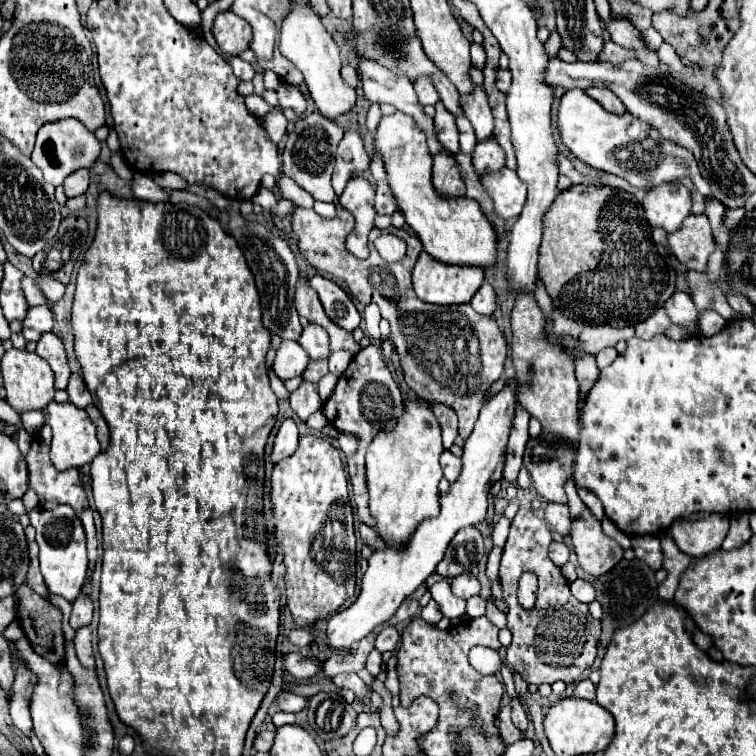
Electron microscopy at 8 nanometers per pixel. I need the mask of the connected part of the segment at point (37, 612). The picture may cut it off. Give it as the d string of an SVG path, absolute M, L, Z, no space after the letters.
M28 585L18 589L22 605L18 611L22 629L30 639L34 651L50 663L64 661L64 637L62 637L62 613L46 599L36 595Z

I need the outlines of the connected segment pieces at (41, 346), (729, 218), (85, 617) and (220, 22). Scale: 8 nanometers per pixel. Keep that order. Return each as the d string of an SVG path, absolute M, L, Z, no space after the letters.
M44 333L36 345L36 355L44 357L50 363L54 371L54 379L56 379L56 389L66 389L70 369L68 369L66 351L64 351L62 341L54 333Z
M724 209L724 217L722 217L724 227L726 227L730 233L734 233L736 227L740 225L742 217L744 217L744 209L736 209L736 211L728 211L728 209Z
M80 595L80 597L74 601L74 605L72 605L70 627L72 627L72 629L80 629L80 627L90 625L92 615L94 615L94 605L92 605L92 599L90 599L90 597Z
M230 9L216 17L212 31L220 49L230 55L240 55L250 47L252 27L244 19L236 17Z

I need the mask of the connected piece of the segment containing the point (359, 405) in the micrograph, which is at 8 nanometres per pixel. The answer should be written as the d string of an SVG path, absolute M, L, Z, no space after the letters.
M376 345L360 349L354 355L352 363L348 365L346 373L338 379L336 389L332 397L326 401L326 405L322 407L322 411L334 429L342 433L354 433L360 437L358 453L348 459L348 469L350 469L350 481L352 481L352 491L354 491L354 501L358 507L360 521L372 527L372 519L368 513L368 497L364 489L364 453L366 453L366 447L372 443L372 439L380 431L392 431L398 423L398 417L402 417L402 413L406 411L400 389L396 381L392 379L392 373L386 367L382 353Z

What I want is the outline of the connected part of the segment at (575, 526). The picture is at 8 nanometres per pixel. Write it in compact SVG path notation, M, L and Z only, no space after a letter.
M572 479L566 481L564 489L566 489L566 495L568 495L568 507L570 507L570 535L568 537L570 537L572 549L578 557L578 565L580 565L582 571L586 571L590 575L604 575L606 571L610 571L622 559L624 549L614 539L610 539L602 533L600 521L590 513L590 509L578 497L578 491L576 491L576 485L574 485Z

